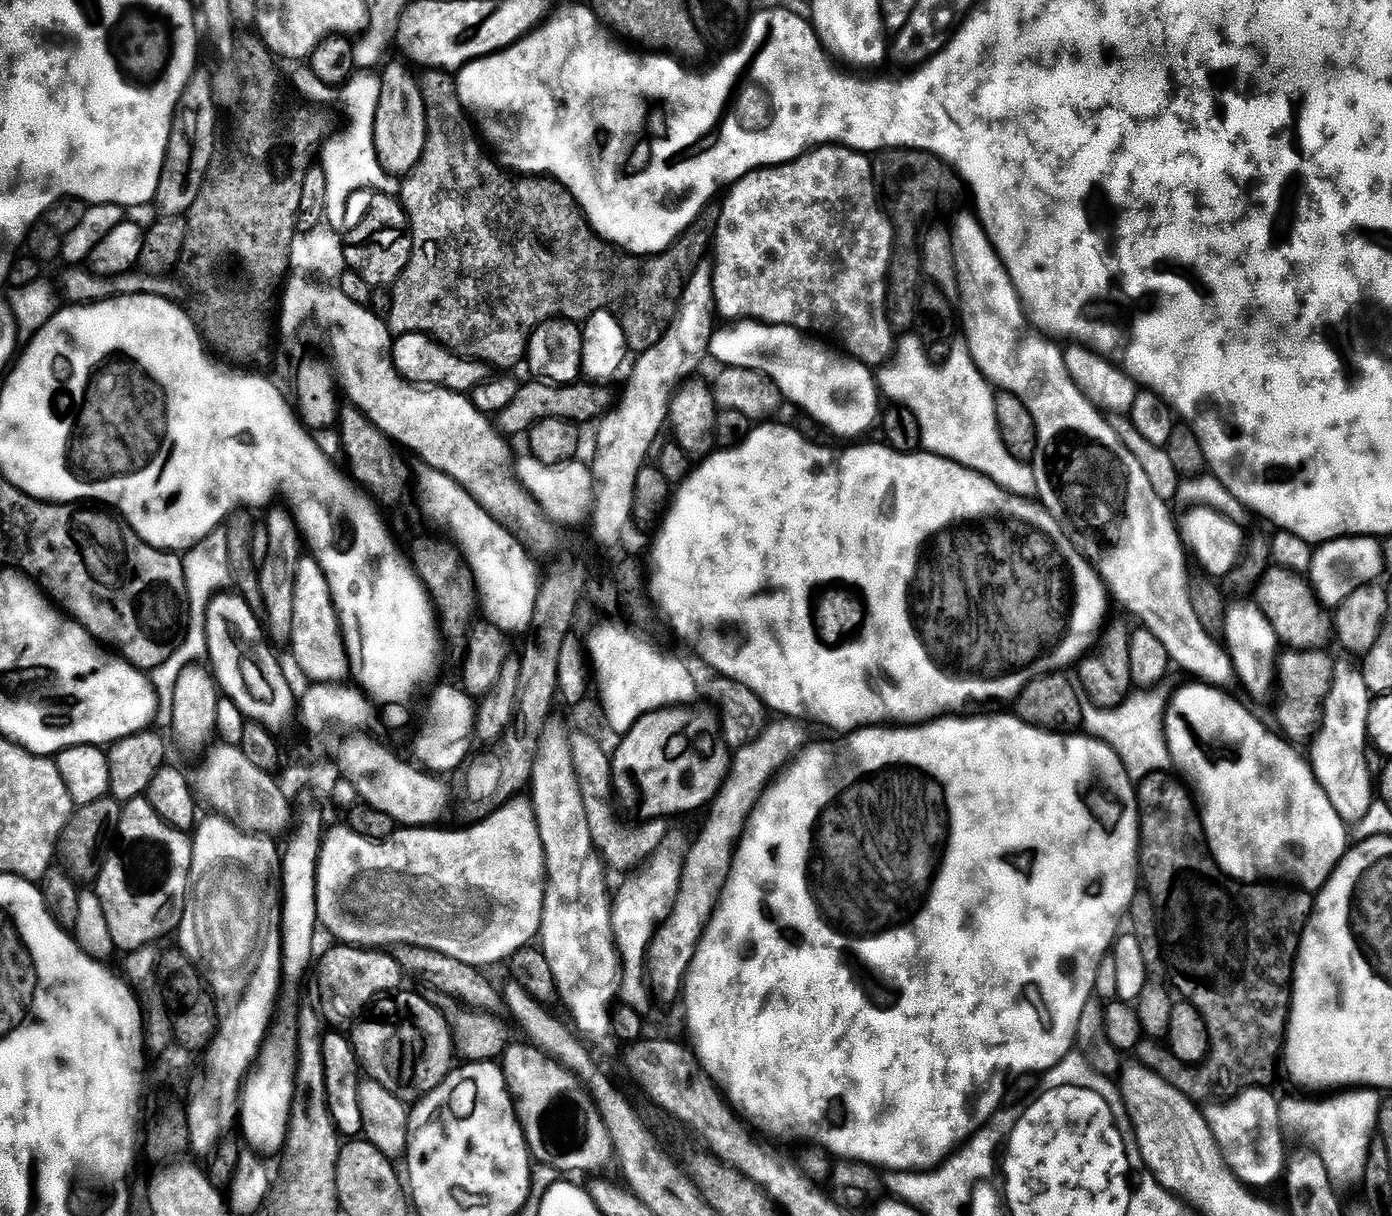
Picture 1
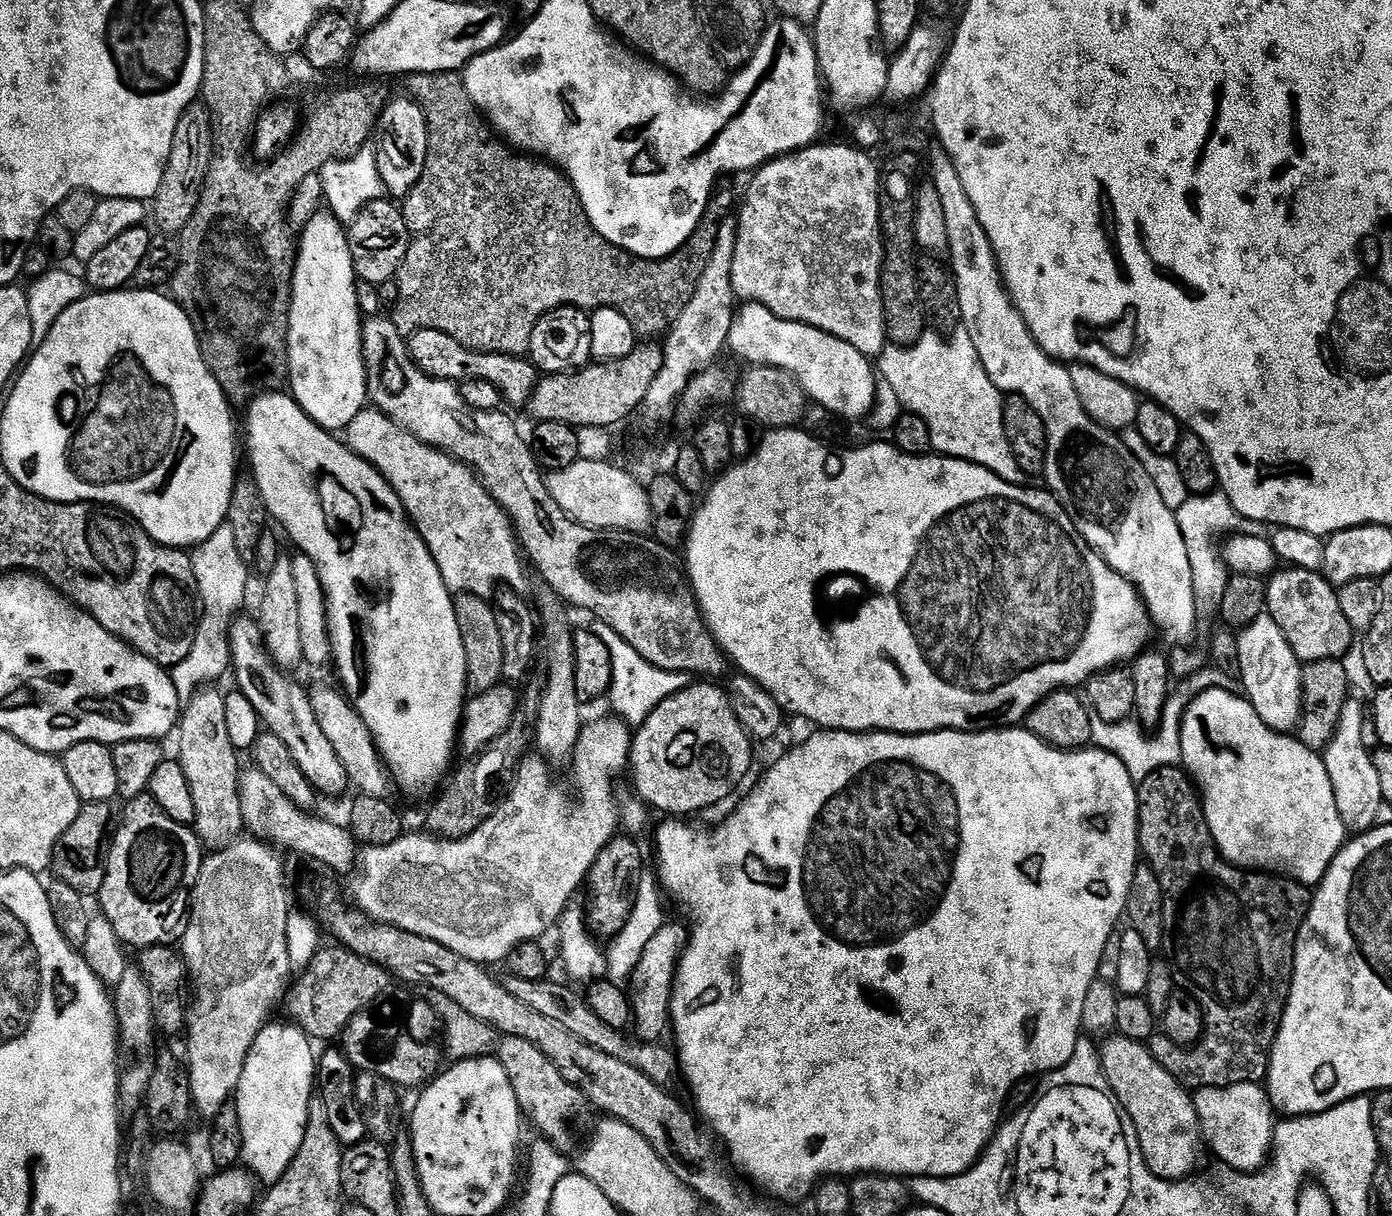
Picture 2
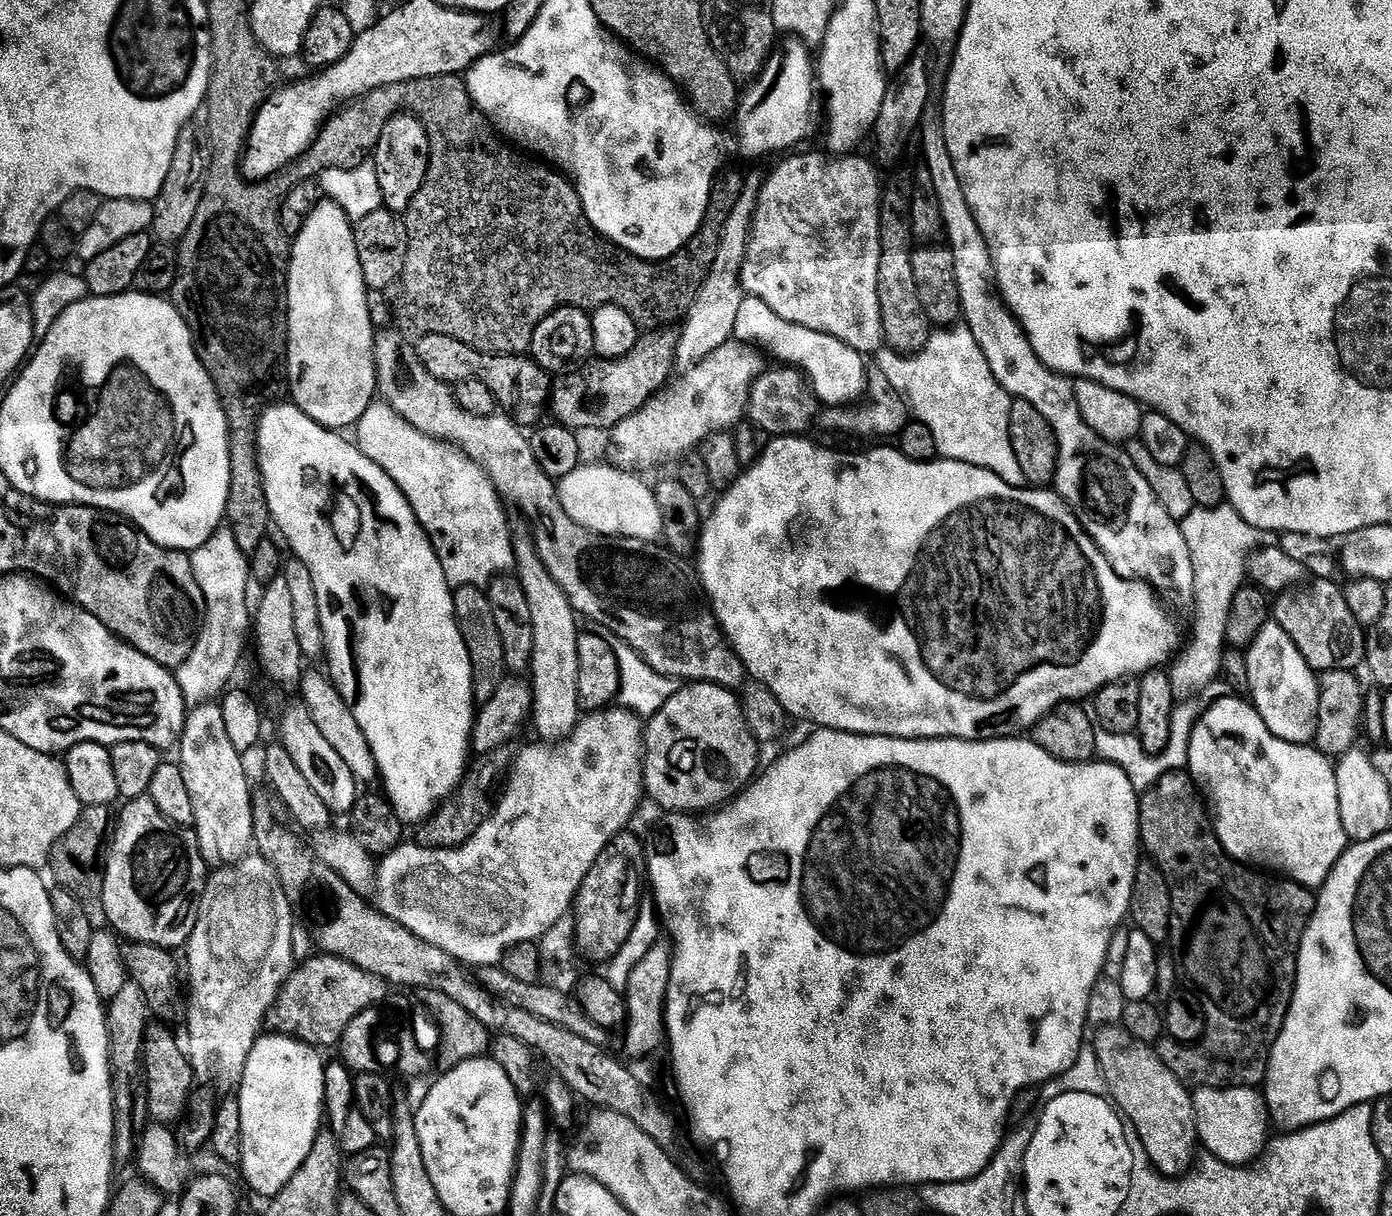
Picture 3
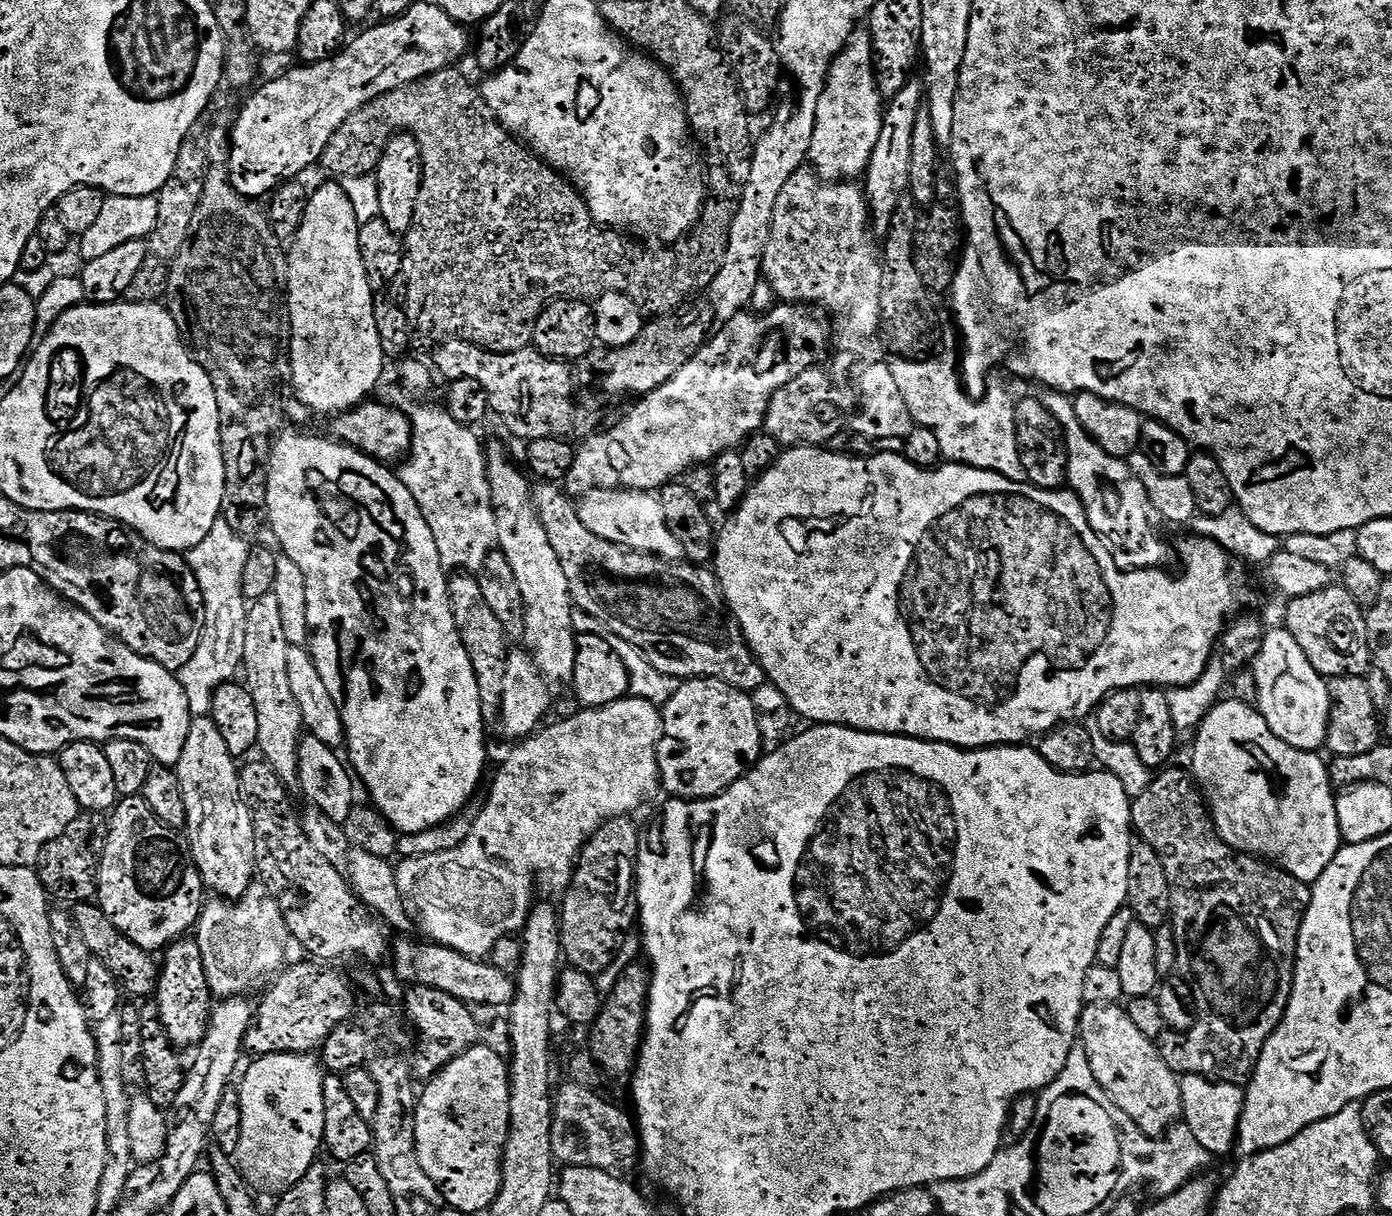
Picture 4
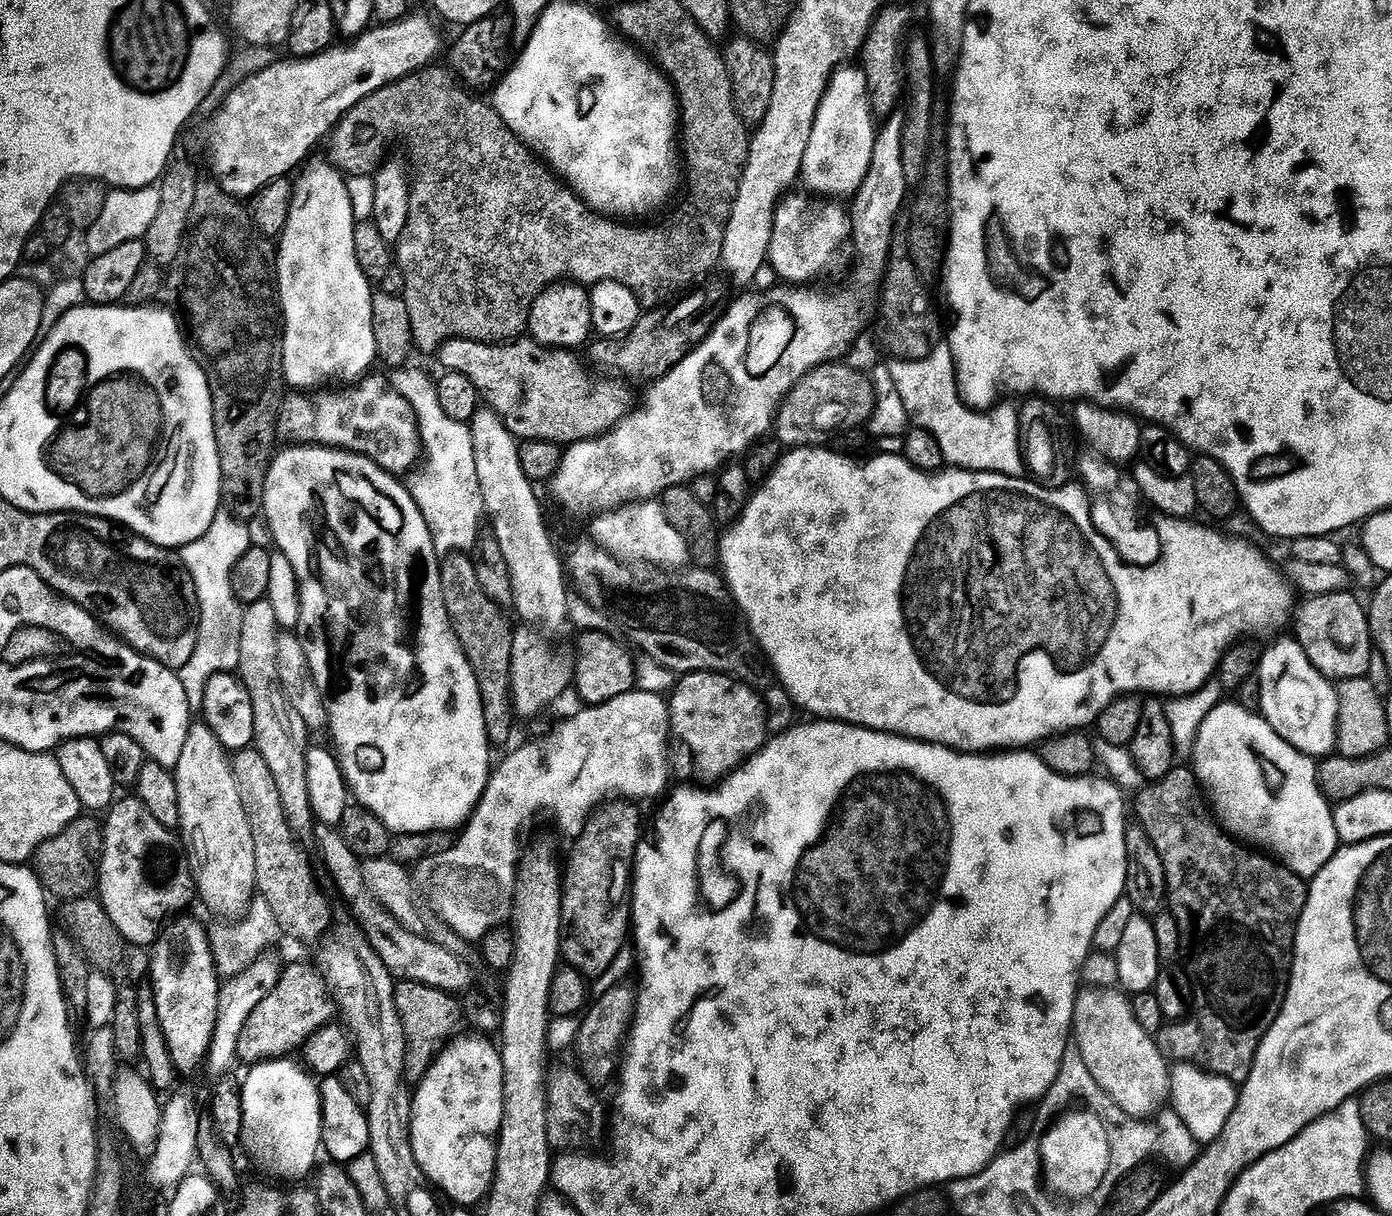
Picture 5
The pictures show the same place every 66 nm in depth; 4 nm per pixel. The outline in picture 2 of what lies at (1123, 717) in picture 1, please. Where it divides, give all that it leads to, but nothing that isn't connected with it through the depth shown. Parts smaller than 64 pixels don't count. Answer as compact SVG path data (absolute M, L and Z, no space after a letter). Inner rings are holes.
M1173 691L1165 702L1160 727L1155 734L1149 735L1135 719L1125 718L1120 724L1093 723L1092 744L1097 749L1111 752L1115 759L1128 768L1134 778L1147 778L1169 766L1181 763L1180 725L1184 723L1184 712L1190 703L1190 696L1184 692Z

